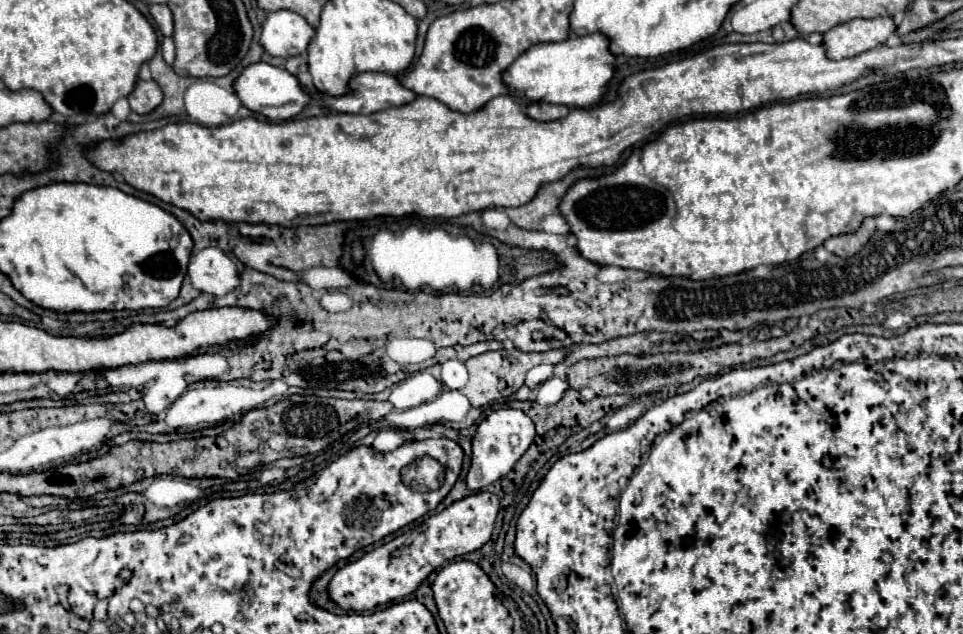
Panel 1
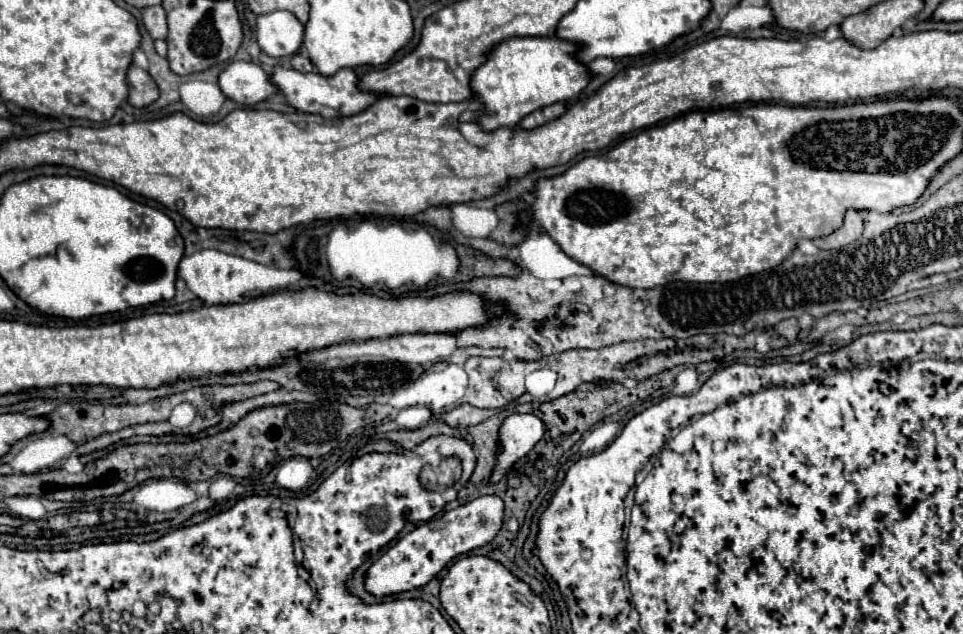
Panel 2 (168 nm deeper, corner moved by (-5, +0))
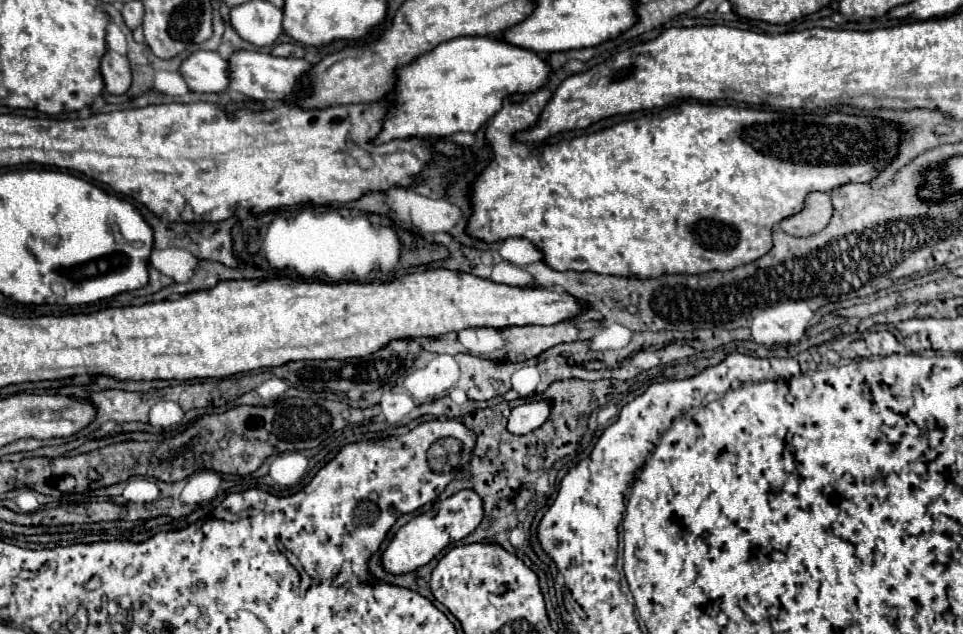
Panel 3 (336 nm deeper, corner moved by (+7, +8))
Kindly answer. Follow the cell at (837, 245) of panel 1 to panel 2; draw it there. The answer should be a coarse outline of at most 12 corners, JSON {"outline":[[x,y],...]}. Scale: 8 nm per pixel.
{"outline":[[847,211],[839,231],[813,239],[819,249],[841,249],[861,237],[863,217]]}

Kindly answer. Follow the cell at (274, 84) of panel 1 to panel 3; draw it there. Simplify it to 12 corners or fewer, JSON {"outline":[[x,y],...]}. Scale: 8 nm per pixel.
{"outline":[[195,51],[179,67],[197,93],[229,87],[227,61]]}

